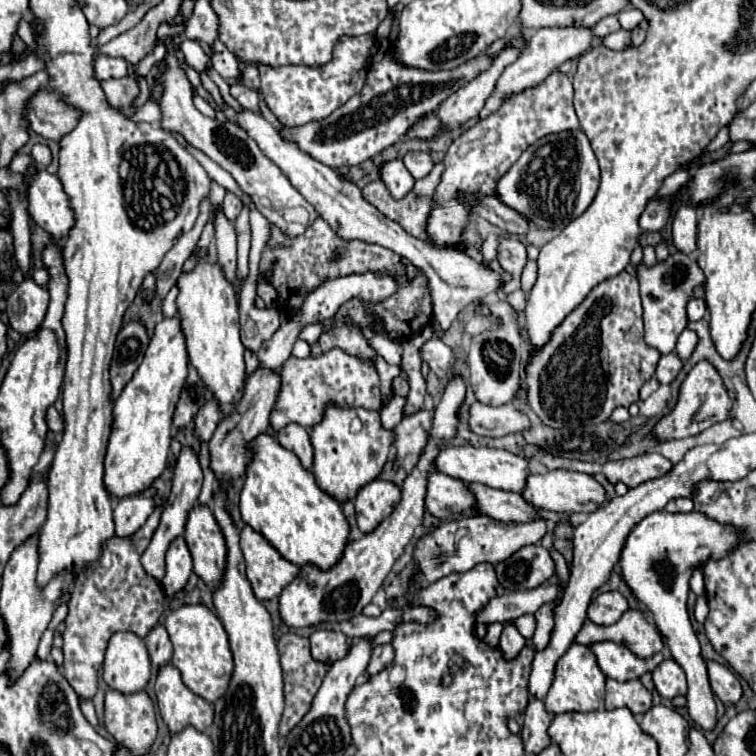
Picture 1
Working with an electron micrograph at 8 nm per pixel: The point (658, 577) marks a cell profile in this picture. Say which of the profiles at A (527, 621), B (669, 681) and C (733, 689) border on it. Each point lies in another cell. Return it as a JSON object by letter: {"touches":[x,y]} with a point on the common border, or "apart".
{"A":"apart","B":{"touches":[684,673]},"C":{"touches":[708,679]}}

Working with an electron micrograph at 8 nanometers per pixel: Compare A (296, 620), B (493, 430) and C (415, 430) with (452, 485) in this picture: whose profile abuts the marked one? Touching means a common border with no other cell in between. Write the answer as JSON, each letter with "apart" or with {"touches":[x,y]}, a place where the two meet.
{"A":{"touches":[426,489]},"B":"apart","C":"apart"}

